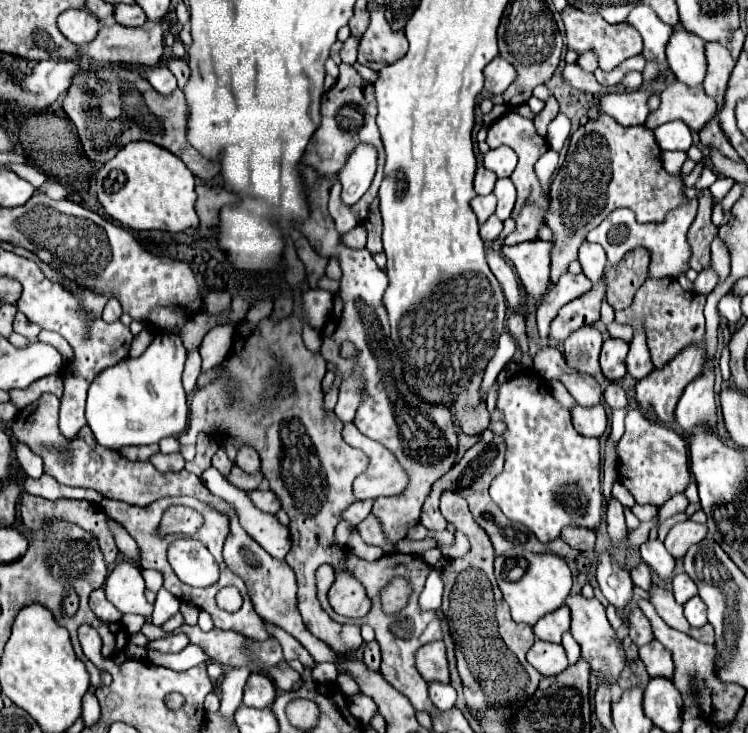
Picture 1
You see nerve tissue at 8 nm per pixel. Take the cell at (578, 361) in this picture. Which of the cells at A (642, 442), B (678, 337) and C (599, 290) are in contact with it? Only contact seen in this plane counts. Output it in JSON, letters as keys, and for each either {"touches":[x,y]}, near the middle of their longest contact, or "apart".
{"A":"apart","B":"apart","C":{"touches":[575,330]}}

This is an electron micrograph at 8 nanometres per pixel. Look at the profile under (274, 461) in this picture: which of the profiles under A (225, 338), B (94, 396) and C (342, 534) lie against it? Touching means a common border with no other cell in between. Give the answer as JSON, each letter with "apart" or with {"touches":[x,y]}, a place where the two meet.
{"A":{"touches":[232,338]},"B":{"touches":[188,418]},"C":{"touches":[335,538]}}

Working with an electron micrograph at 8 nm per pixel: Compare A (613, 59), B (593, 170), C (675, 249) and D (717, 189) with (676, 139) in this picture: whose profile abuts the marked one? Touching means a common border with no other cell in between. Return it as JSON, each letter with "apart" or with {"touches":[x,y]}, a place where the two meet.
{"A":"apart","B":{"touches":[656,140]},"C":"apart","D":"apart"}

